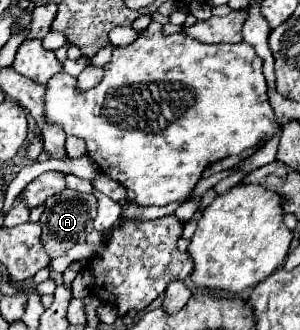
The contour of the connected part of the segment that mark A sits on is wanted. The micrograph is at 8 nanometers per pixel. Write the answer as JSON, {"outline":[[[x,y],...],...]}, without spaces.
{"outline":[[[66,189],[64,193],[58,193],[56,197],[50,197],[46,201],[46,209],[40,217],[42,225],[42,241],[48,249],[48,255],[52,259],[62,257],[74,243],[84,243],[86,235],[94,229],[94,217],[96,217],[96,197],[84,197],[74,189]]]}

